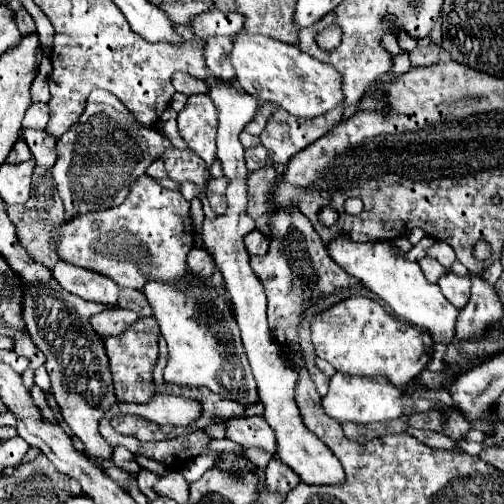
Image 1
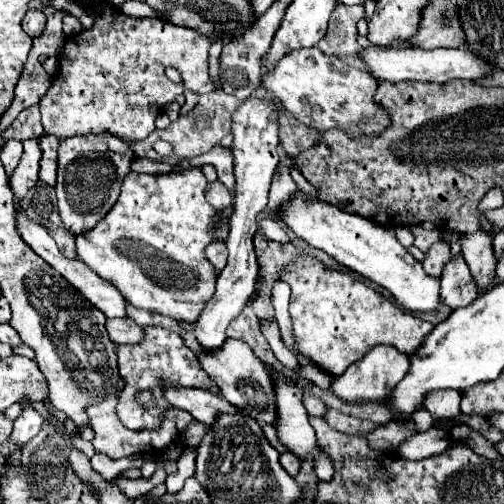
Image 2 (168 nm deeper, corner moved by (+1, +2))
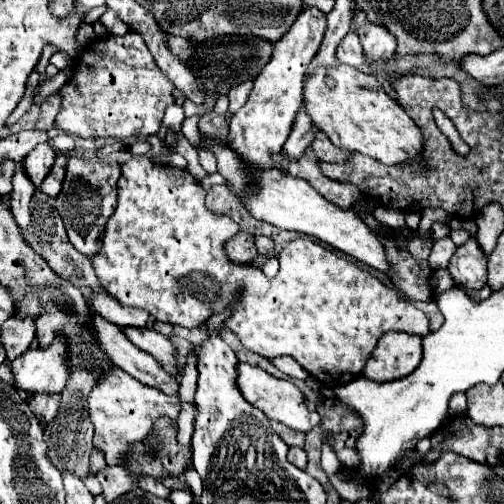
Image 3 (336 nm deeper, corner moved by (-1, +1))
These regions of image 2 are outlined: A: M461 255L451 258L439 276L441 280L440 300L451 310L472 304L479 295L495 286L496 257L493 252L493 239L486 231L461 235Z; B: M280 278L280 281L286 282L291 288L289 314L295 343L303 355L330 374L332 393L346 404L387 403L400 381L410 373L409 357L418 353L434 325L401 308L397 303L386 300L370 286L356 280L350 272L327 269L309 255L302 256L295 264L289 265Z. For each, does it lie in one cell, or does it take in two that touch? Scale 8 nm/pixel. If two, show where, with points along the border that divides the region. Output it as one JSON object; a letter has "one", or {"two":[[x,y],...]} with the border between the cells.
{"A":{"two":[[461,254],[471,274],[480,293]]},"B":{"two":[[408,357],[395,347],[380,343],[355,362],[352,362],[339,375],[332,377]]}}

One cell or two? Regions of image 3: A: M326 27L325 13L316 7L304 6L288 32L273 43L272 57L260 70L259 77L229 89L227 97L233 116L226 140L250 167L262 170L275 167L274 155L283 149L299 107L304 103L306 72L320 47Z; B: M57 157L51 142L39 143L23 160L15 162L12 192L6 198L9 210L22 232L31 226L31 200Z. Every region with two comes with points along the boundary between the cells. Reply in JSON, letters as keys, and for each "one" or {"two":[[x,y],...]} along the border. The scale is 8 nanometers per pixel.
{"A":{"two":[[253,80],[246,101],[233,114]]},"B":{"two":[[23,160],[24,171],[37,188]]}}

